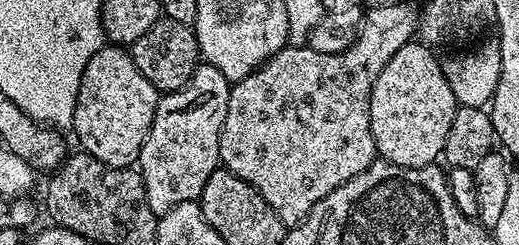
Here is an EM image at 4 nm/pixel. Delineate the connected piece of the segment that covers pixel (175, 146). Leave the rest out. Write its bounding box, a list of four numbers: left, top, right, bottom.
[138,63,229,215]

